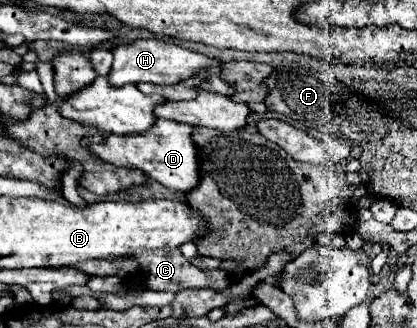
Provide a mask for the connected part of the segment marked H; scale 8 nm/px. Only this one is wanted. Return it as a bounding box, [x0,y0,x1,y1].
[108,38,222,86]

